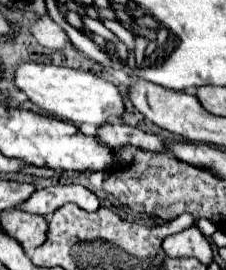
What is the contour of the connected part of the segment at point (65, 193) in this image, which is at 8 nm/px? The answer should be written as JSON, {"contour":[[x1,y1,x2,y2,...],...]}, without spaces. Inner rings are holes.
{"contour":[[54,185,54,187,38,189,18,209,28,211,28,213,48,215,48,213,54,213,58,207,62,207,66,203,76,203,84,211,96,211,100,207,98,197,82,185]]}

